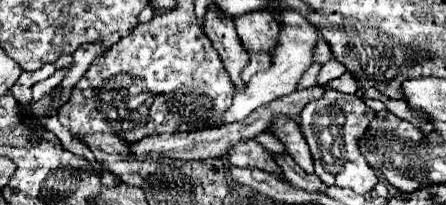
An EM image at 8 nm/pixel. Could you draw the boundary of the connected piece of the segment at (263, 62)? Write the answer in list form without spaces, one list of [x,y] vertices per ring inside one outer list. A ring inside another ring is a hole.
[[[248,53],[248,57],[250,57],[250,63],[246,65],[246,69],[244,69],[244,73],[242,73],[242,81],[244,81],[244,83],[250,81],[252,73],[264,71],[264,69],[270,67],[270,55],[268,55],[268,53]]]

